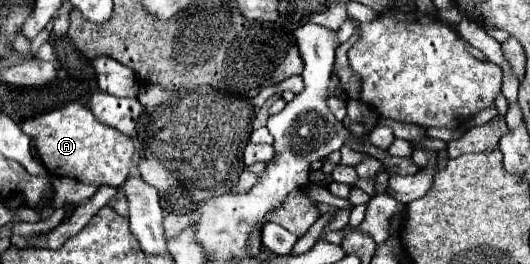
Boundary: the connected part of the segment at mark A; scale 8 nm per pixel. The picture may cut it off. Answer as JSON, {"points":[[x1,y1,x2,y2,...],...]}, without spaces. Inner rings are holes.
{"points":[[69,103,65,109,53,109,25,119,21,129,35,141,43,165,55,177,71,177,89,185,121,185,133,165,133,141,117,129,97,123,91,109,83,103],[61,169,61,171,55,171]]}

